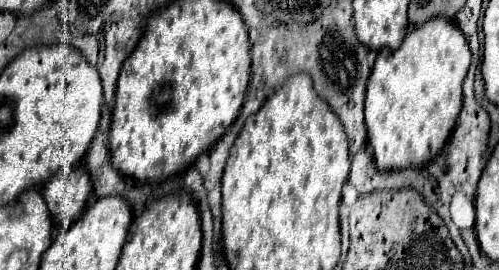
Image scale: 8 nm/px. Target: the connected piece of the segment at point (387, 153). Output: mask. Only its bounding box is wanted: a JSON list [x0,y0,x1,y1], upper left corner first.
[365,18,471,170]

